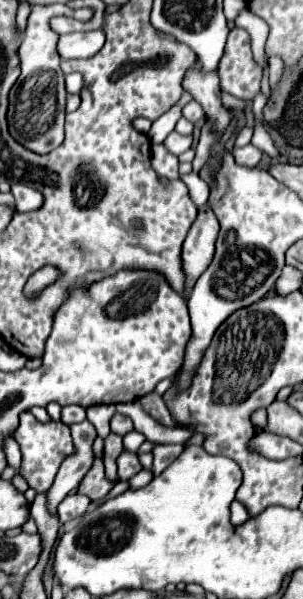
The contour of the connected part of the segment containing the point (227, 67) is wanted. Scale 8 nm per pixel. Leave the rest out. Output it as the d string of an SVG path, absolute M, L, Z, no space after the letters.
M231 30L225 54L219 62L219 78L223 92L235 98L253 100L259 94L263 68L259 68L259 64L253 60L251 38L247 30Z

